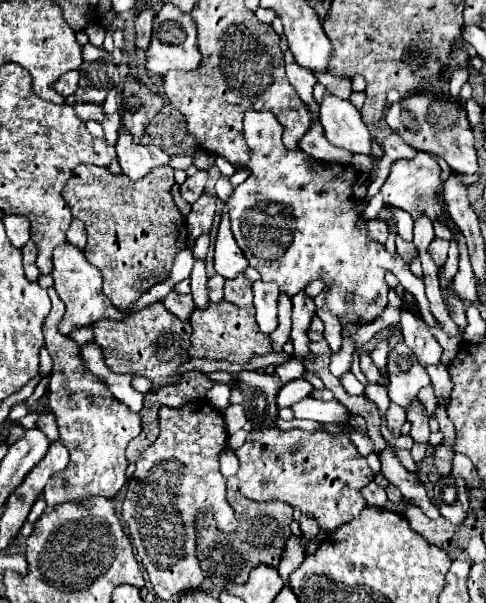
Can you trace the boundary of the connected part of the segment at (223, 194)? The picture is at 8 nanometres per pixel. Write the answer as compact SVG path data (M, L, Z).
M220 177L218 179L218 183L216 183L216 195L218 195L218 199L222 201L222 203L226 203L228 201L228 195L232 193L232 185L230 185L230 181L226 179L226 177Z

